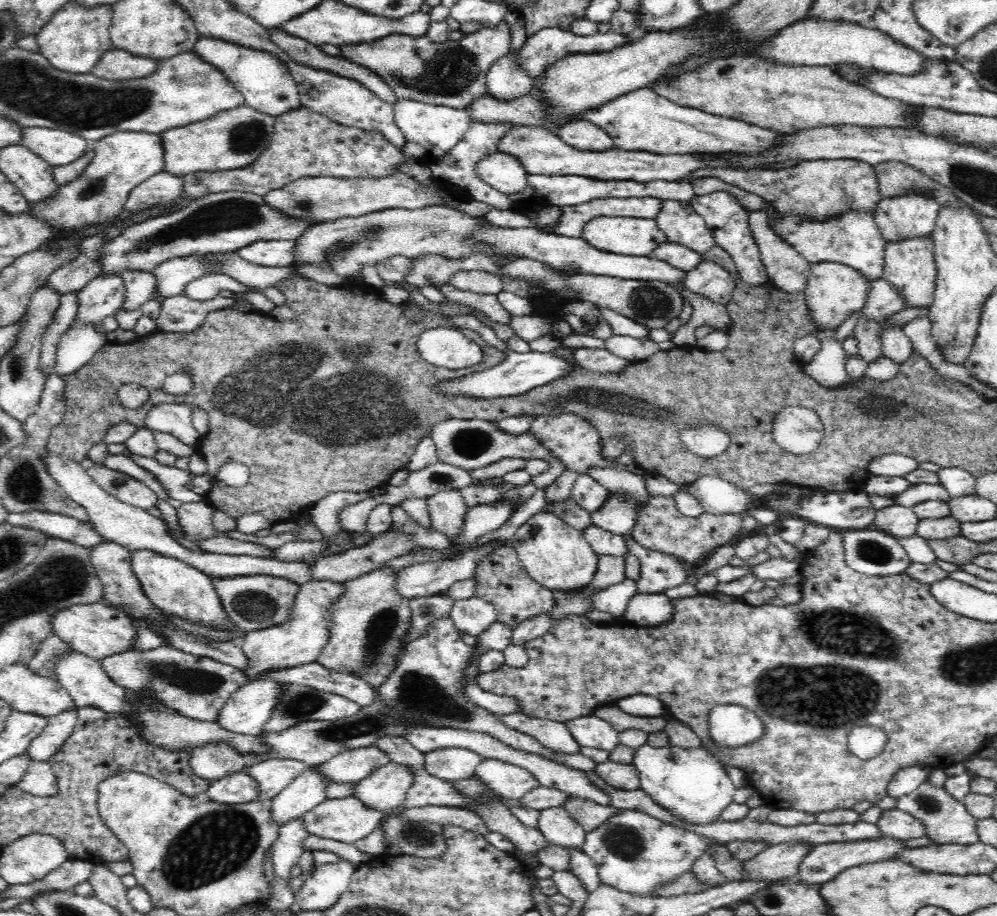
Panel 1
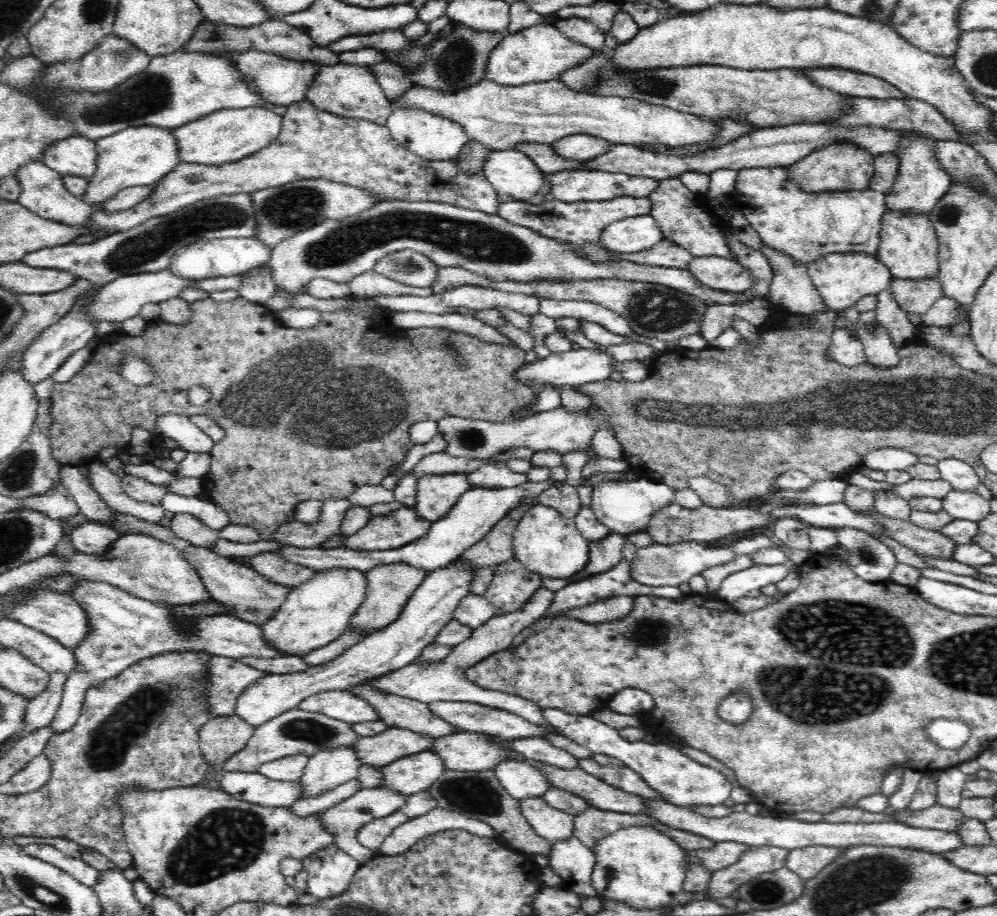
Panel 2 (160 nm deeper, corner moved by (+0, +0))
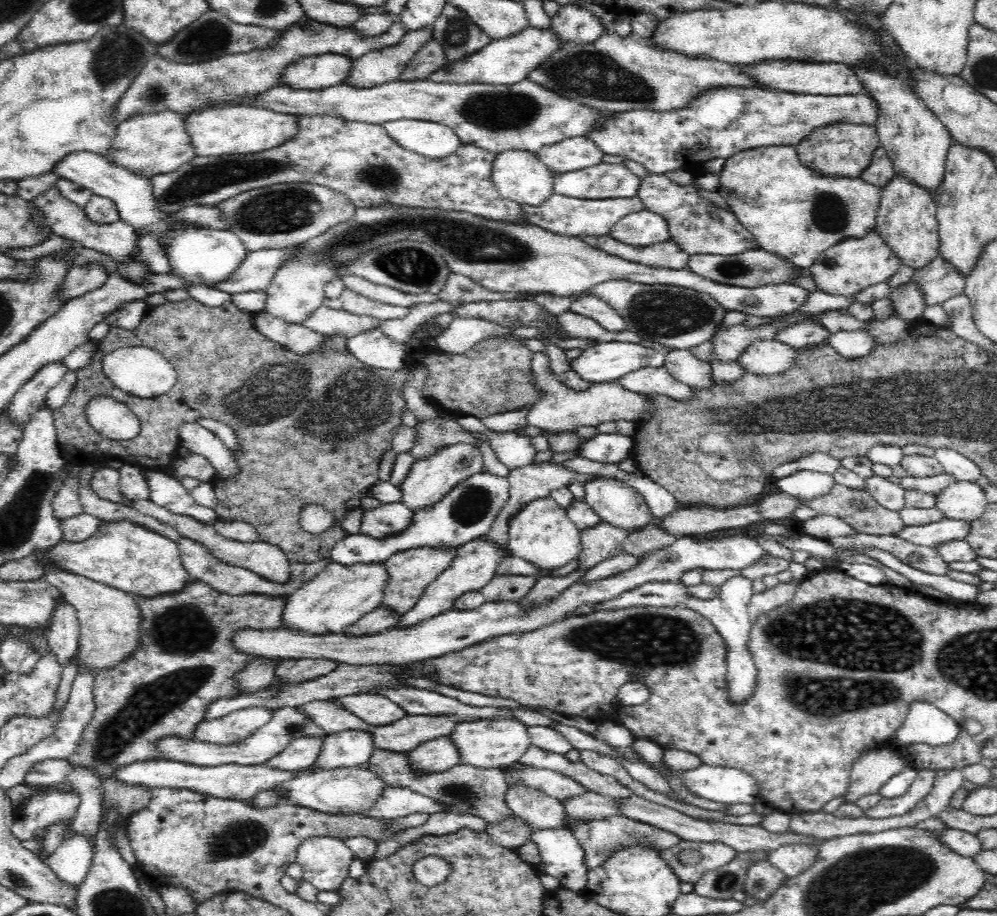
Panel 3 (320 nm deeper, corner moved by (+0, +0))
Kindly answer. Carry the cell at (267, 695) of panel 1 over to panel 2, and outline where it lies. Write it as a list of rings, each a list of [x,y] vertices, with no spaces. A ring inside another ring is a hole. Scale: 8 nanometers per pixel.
[[[458,558],[448,566],[430,571],[410,596],[400,616],[388,626],[374,631],[364,640],[348,648],[342,656],[308,667],[308,670],[293,673],[269,674],[266,678],[250,684],[236,700],[236,715],[254,729],[269,720],[280,716],[282,712],[296,709],[296,706],[308,696],[327,690],[346,690],[350,686],[363,684],[364,681],[377,679],[399,668],[412,664],[422,654],[422,650],[431,644],[442,630],[454,619],[459,602],[470,594],[470,584],[474,580],[476,567],[464,563]]]

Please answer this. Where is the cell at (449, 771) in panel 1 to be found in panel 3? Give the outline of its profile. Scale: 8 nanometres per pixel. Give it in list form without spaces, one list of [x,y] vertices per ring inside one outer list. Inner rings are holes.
[[[492,717],[458,724],[451,738],[460,752],[462,763],[475,768],[501,769],[512,767],[533,745],[527,732],[527,725],[520,719]]]

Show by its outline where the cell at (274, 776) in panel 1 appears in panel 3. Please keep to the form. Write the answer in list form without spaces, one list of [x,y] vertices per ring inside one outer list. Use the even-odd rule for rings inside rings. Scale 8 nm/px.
[[[296,738],[292,740],[286,750],[271,759],[268,764],[277,770],[290,770],[291,772],[304,772],[306,768],[317,762],[323,746],[323,738]]]

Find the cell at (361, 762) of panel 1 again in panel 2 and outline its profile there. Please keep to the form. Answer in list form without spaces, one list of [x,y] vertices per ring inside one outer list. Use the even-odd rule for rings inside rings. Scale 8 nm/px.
[[[390,726],[382,734],[360,737],[354,748],[363,766],[382,768],[406,756],[432,749],[434,742],[430,736]]]

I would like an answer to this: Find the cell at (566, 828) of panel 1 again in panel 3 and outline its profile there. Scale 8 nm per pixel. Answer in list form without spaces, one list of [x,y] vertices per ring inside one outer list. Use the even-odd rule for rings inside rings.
[[[508,782],[506,805],[533,829],[565,827],[567,813],[563,804],[524,784]]]

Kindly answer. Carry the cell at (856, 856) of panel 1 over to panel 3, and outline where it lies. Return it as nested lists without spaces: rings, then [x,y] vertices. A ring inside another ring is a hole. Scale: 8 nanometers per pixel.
[[[817,843],[810,844],[786,844],[786,846],[780,846],[768,853],[768,861],[778,870],[782,871],[786,877],[798,877],[802,872],[810,869],[810,866],[814,866],[816,862],[816,855],[818,852]]]

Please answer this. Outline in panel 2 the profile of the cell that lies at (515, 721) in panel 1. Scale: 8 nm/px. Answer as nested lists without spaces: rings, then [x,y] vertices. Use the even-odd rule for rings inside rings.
[[[439,700],[429,702],[427,705],[436,716],[439,716],[439,718],[446,721],[446,723],[458,727],[460,730],[485,733],[486,735],[492,735],[494,738],[500,738],[508,742],[512,742],[514,739],[529,737],[540,737],[545,739],[547,736],[554,734],[550,733],[550,730],[538,727],[538,725],[534,725],[530,723],[529,720],[523,719],[521,716],[515,715],[510,711],[487,707],[478,703]]]

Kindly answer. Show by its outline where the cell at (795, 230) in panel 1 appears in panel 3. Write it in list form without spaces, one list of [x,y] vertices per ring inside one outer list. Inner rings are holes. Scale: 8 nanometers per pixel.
[[[772,145],[746,149],[725,159],[717,192],[726,199],[738,220],[754,234],[760,248],[809,270],[828,248],[844,239],[866,236],[875,229],[882,189],[861,177],[830,177],[814,171],[802,164],[795,145]]]

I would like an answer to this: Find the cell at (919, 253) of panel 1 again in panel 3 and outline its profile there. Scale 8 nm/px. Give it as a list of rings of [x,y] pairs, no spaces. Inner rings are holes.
[[[895,175],[882,187],[875,229],[882,240],[902,260],[904,266],[920,270],[939,254],[939,222],[936,218],[936,201],[930,190],[914,184],[912,180]]]

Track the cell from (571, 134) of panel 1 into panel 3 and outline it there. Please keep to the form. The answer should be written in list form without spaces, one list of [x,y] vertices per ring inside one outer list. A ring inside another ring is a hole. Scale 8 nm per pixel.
[[[579,136],[545,146],[536,155],[550,170],[559,174],[594,166],[602,160],[604,153],[592,139]]]

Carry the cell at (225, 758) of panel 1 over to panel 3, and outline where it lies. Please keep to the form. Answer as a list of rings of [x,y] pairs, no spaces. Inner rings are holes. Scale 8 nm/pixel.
[[[263,706],[250,707],[231,712],[216,720],[206,720],[195,732],[197,740],[213,744],[230,745],[246,740],[272,716],[272,709]]]

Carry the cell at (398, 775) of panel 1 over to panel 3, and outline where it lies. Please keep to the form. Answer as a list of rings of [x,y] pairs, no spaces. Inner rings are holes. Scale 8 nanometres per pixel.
[[[450,735],[420,744],[409,752],[409,762],[413,770],[419,772],[419,776],[446,772],[463,764],[458,747]]]

